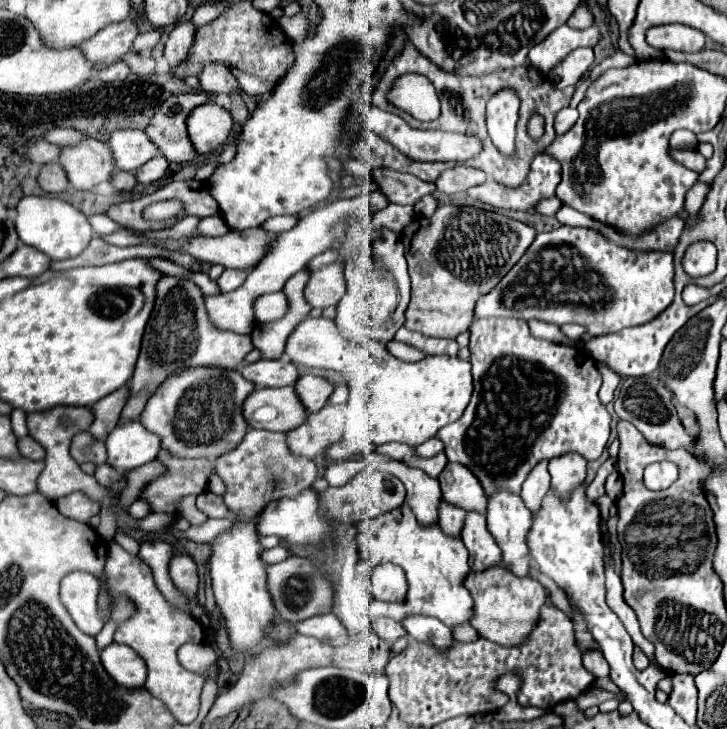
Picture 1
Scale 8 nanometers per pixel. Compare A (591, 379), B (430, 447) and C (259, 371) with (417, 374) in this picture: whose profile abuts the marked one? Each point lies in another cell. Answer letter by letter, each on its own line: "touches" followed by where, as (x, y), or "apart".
A: touches (469, 400)
B: touches (425, 440)
C: touches (291, 361)

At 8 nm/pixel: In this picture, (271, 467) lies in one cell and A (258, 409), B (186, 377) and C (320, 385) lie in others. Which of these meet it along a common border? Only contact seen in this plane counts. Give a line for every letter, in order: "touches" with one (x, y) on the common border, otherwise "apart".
A: touches (267, 429)
B: touches (232, 447)
C: apart

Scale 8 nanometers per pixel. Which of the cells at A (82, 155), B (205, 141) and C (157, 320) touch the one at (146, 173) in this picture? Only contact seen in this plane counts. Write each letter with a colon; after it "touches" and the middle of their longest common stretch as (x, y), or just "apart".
A: apart
B: apart
C: apart

